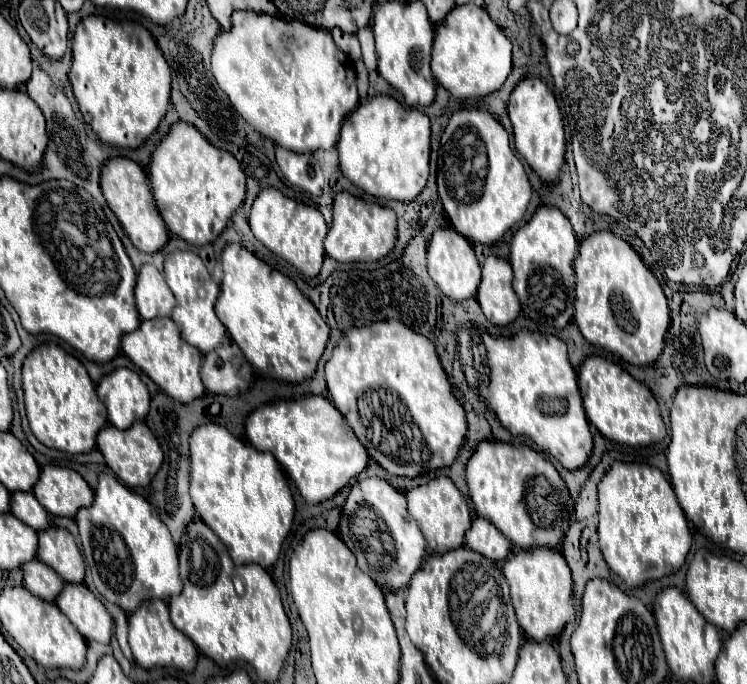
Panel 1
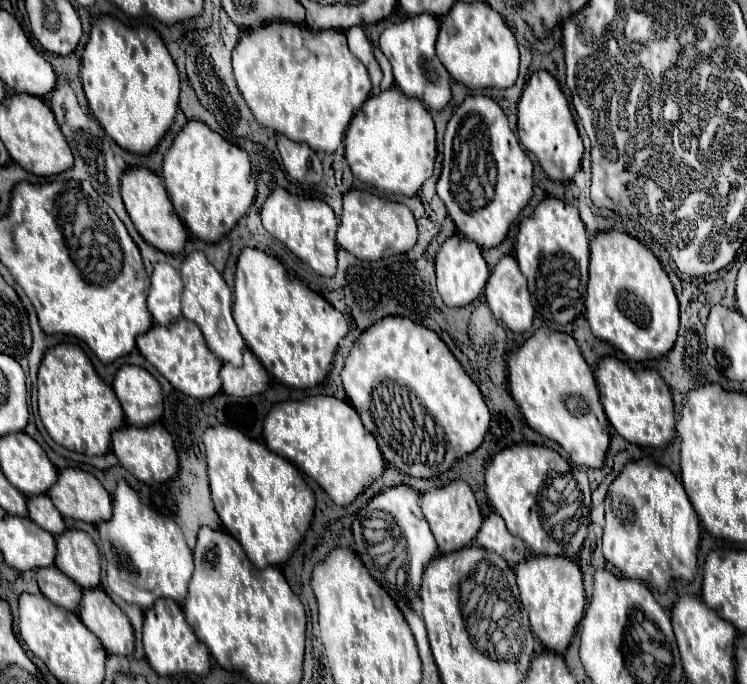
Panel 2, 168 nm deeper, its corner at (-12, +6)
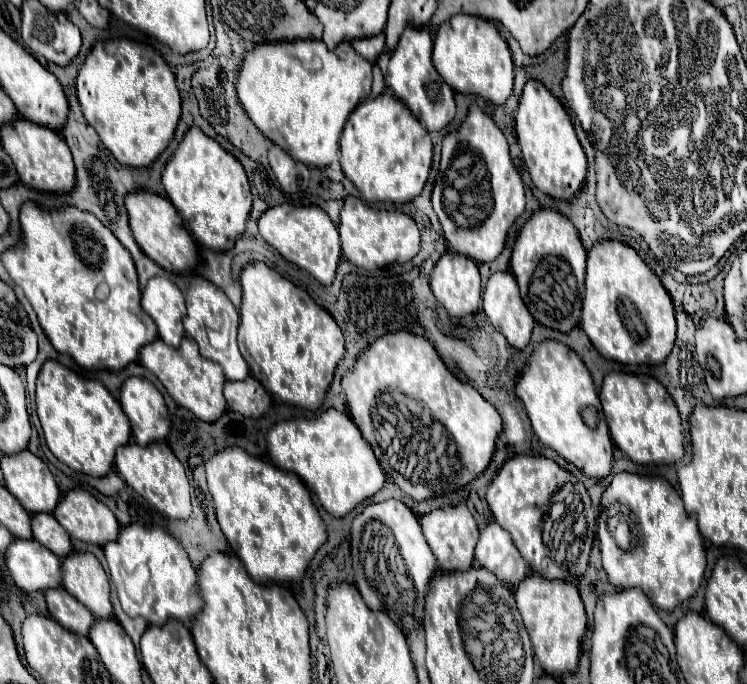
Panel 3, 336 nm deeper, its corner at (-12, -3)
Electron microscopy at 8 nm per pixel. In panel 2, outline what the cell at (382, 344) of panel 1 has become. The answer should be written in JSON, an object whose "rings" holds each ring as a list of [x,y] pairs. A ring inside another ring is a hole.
{"rings":[[[384,317],[368,327],[346,357],[340,373],[348,401],[358,411],[364,427],[378,437],[378,447],[384,459],[398,471],[428,479],[452,467],[452,463],[476,451],[490,427],[490,413],[476,383],[450,353],[446,343],[424,325],[408,317]]]}

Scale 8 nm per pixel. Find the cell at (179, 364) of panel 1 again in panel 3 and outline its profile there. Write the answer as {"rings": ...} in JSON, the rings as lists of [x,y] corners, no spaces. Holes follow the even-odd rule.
{"rings":[[[184,338],[182,346],[178,350],[164,344],[162,340],[154,340],[140,350],[140,362],[152,374],[158,376],[158,380],[164,384],[166,392],[174,398],[174,402],[178,406],[188,408],[202,422],[216,422],[216,418],[220,418],[224,414],[226,402],[224,402],[222,388],[224,388],[226,378],[222,374],[222,368],[220,368],[220,364],[216,364],[212,360],[202,360],[194,340]]]}

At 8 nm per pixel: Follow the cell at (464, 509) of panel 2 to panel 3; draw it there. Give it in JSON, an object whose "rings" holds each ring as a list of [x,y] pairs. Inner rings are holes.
{"rings":[[[466,504],[448,506],[448,508],[434,510],[430,514],[424,514],[424,516],[420,516],[420,526],[422,526],[424,538],[430,546],[430,550],[434,552],[434,556],[438,560],[438,568],[442,572],[472,568],[474,546],[478,542],[478,526],[476,526],[470,510],[466,508]]]}

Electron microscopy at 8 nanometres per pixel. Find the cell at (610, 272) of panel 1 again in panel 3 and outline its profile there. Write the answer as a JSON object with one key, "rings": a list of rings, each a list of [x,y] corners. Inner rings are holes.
{"rings":[[[616,240],[598,242],[588,250],[580,324],[604,358],[622,364],[662,364],[676,338],[674,306],[660,278],[634,248]]]}

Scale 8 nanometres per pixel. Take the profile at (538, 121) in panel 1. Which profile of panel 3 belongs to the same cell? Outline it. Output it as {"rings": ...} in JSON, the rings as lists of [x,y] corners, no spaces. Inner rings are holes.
{"rings":[[[528,80],[524,84],[524,92],[514,122],[516,122],[514,130],[522,150],[522,158],[532,176],[534,186],[556,200],[572,200],[586,180],[588,160],[576,138],[574,126],[564,106],[558,102],[556,96],[552,96],[546,90],[542,82]]]}

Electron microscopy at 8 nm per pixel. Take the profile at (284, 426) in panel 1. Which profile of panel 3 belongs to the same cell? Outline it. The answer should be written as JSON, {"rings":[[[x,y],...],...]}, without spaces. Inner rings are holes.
{"rings":[[[334,408],[314,420],[292,418],[278,422],[270,428],[266,440],[272,464],[284,472],[294,472],[332,516],[346,516],[360,502],[376,494],[386,482],[370,444],[362,438],[356,424],[348,414]]]}

